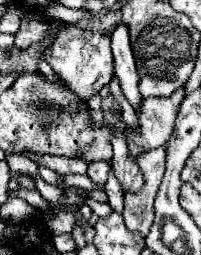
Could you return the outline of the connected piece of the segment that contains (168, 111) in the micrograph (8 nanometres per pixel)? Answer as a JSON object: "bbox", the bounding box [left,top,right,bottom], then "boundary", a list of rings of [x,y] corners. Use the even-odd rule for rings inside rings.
{"bbox":[127,88,185,154],"boundary":[[[185,88],[175,90],[167,98],[145,98],[143,100],[143,108],[137,114],[141,130],[139,132],[133,132],[131,128],[127,130],[127,138],[131,140],[131,152],[137,154],[143,150],[153,150],[153,148],[167,144],[183,98],[185,98]]]}

